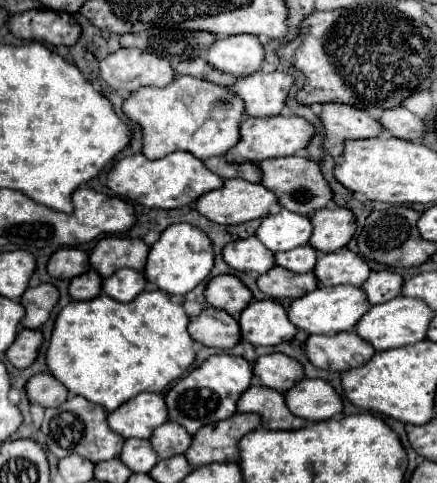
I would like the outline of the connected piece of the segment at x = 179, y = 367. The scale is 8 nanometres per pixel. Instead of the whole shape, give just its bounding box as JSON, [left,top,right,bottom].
[47,291,195,411]

